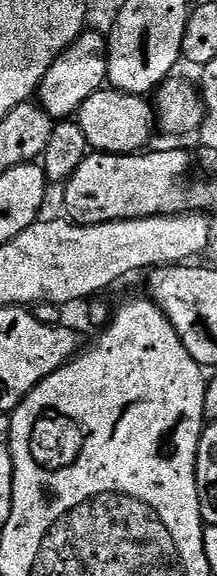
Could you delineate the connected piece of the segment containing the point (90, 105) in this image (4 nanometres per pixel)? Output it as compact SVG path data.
M105 89L86 97L74 119L86 135L86 141L93 152L105 151L108 155L135 155L143 152L152 139L152 130L158 124L154 107L143 95L131 95L121 91Z

